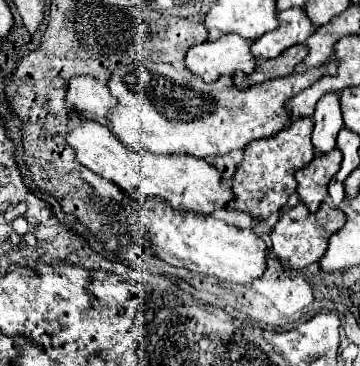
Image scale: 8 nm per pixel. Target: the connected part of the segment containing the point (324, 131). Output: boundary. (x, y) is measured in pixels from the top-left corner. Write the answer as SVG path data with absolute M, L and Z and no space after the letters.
M326 92L318 100L312 118L314 118L314 132L312 132L314 148L322 154L330 152L332 148L336 148L336 136L344 126L338 92Z

